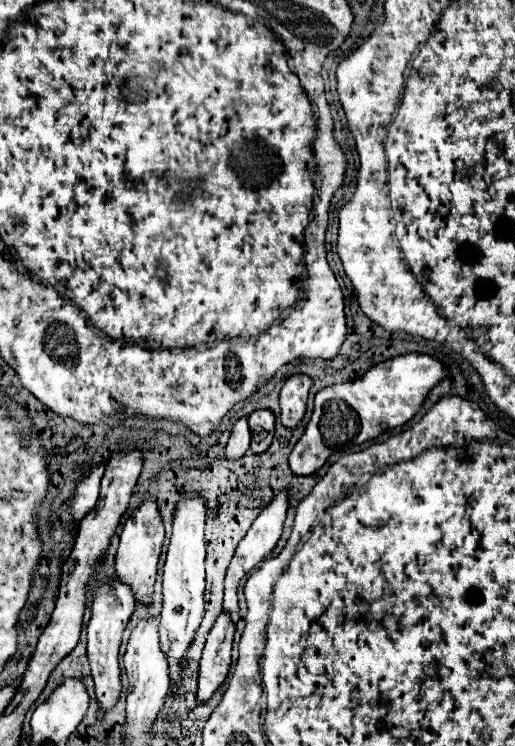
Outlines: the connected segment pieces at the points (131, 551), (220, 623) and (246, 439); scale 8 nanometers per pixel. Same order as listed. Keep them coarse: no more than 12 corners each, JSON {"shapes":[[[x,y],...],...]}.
{"shapes":[[[156,501],[126,519],[116,575],[152,601],[164,521]],[[222,611],[198,671],[200,701],[224,683],[236,625]],[[248,419],[234,423],[224,447],[228,459],[242,457],[250,447]]]}

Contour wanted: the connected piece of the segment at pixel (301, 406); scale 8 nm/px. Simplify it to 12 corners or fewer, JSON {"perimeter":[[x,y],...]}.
{"perimeter":[[292,375],[280,391],[280,419],[296,427],[306,413],[312,379]]}

